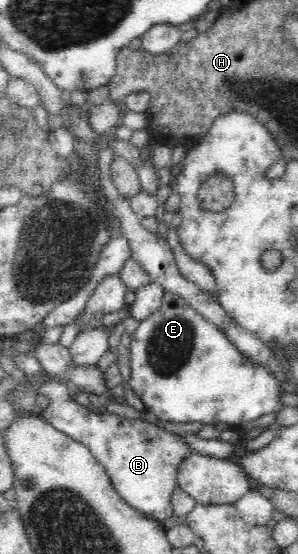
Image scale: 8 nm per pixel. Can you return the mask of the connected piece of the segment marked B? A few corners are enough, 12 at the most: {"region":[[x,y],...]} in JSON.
{"region":[[42,383],[42,418],[88,447],[128,506],[174,518],[180,434]]}

